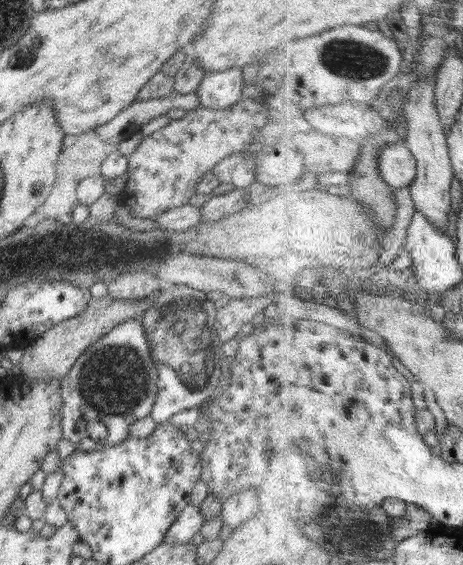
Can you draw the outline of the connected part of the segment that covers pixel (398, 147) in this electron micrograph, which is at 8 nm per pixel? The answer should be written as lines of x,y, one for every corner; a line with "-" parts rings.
404,143
392,144
380,154
380,169
384,180
396,189
411,186
419,175
419,161

